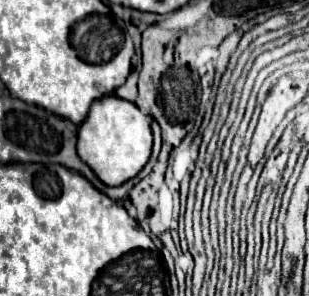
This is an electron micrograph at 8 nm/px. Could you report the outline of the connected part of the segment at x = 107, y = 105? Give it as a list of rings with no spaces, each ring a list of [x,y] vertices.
[[[103,96],[91,104],[89,114],[79,128],[77,152],[101,182],[107,186],[119,186],[141,172],[149,160],[151,146],[153,136],[149,116],[143,114],[133,102],[121,100],[119,96]]]

